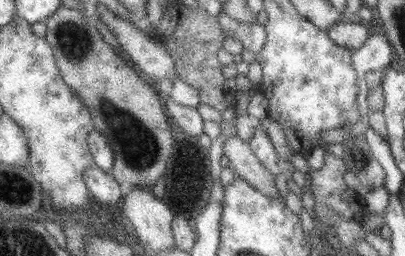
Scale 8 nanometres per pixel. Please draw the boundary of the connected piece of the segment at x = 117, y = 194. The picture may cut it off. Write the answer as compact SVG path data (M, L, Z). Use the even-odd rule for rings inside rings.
M97 165L86 169L85 183L86 186L90 187L94 198L102 205L114 206L124 197L124 191L118 181Z

